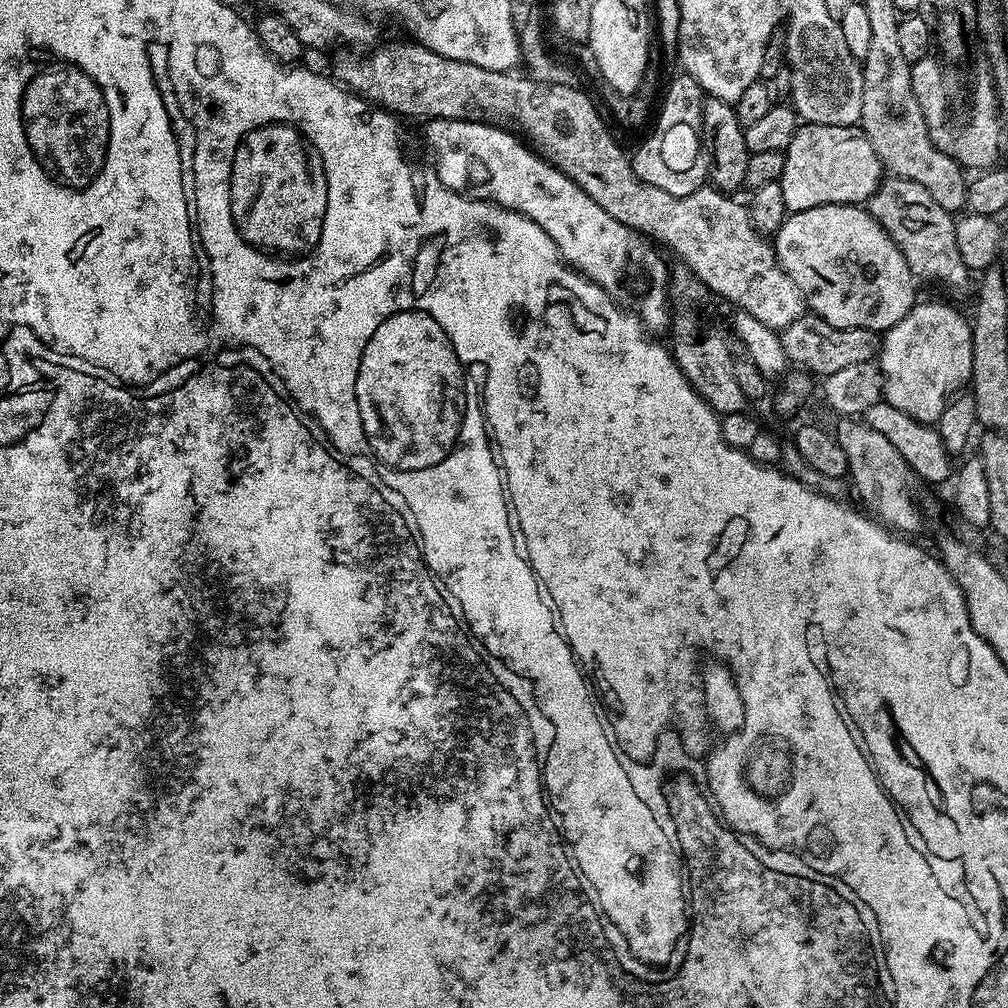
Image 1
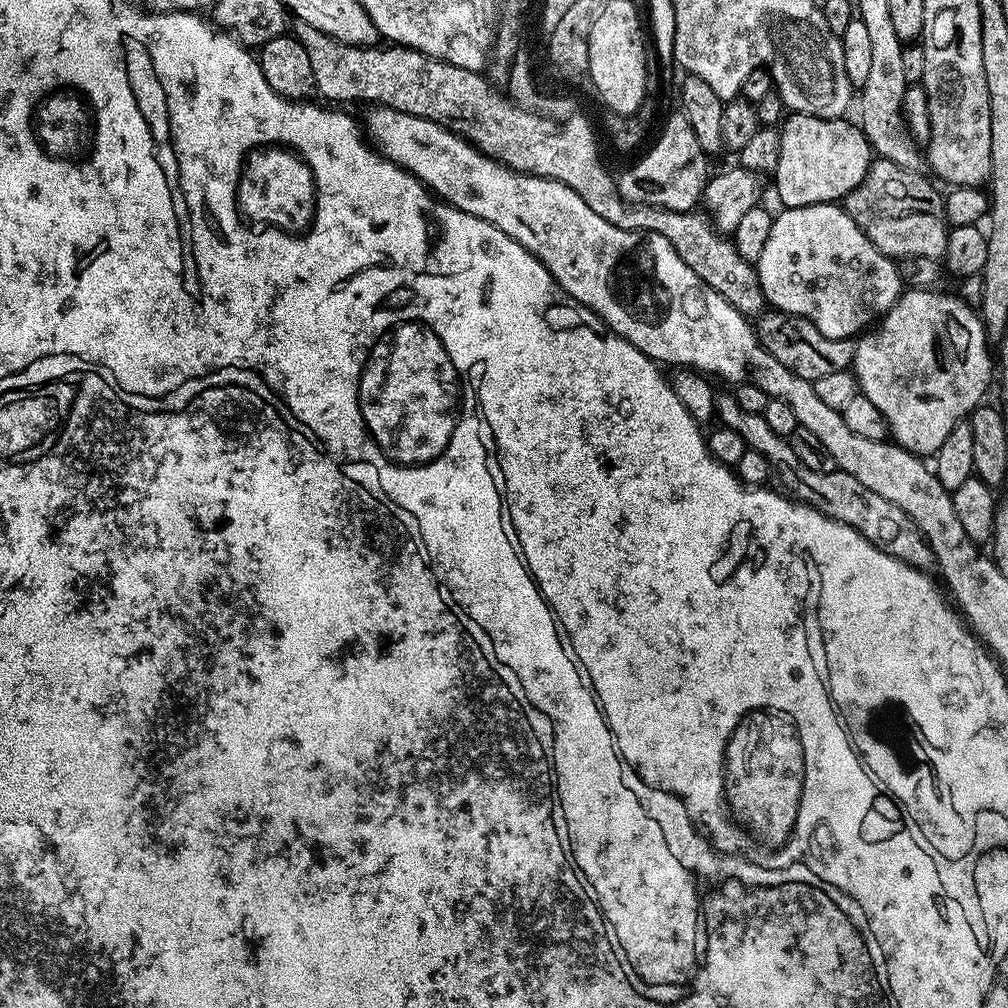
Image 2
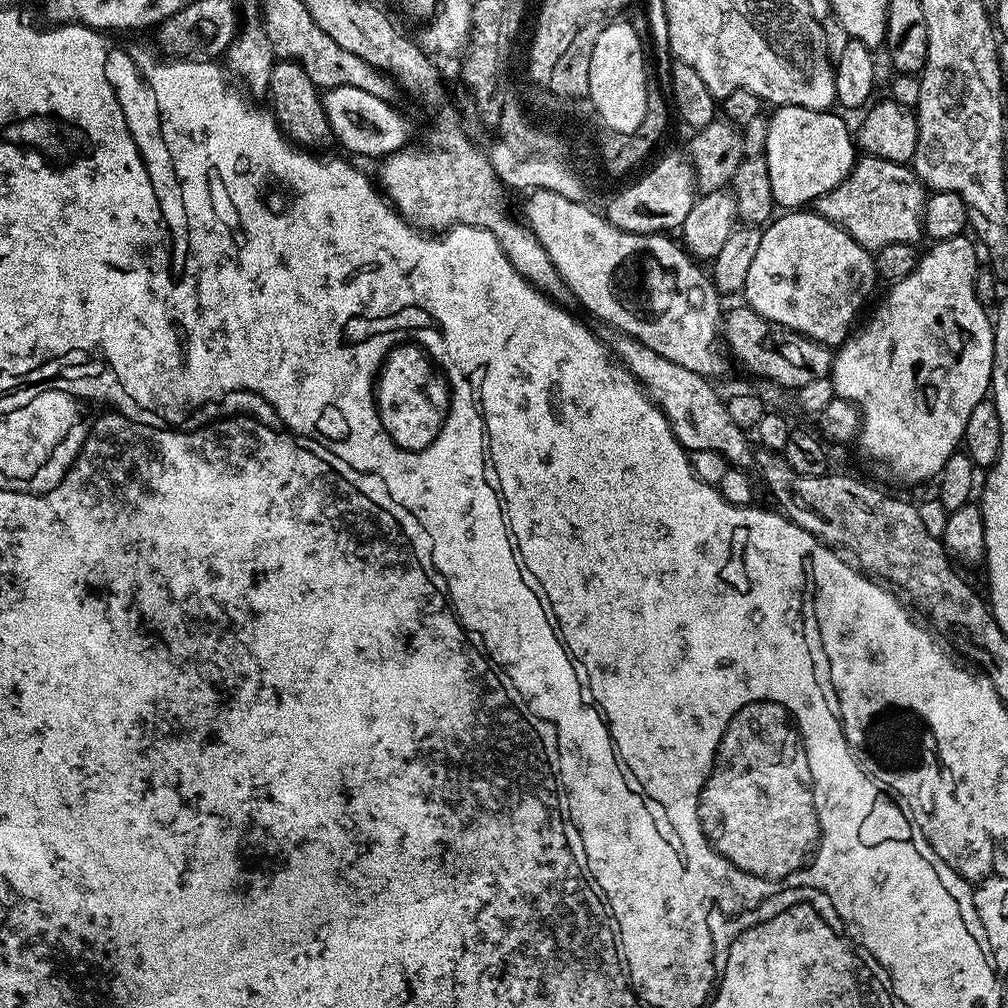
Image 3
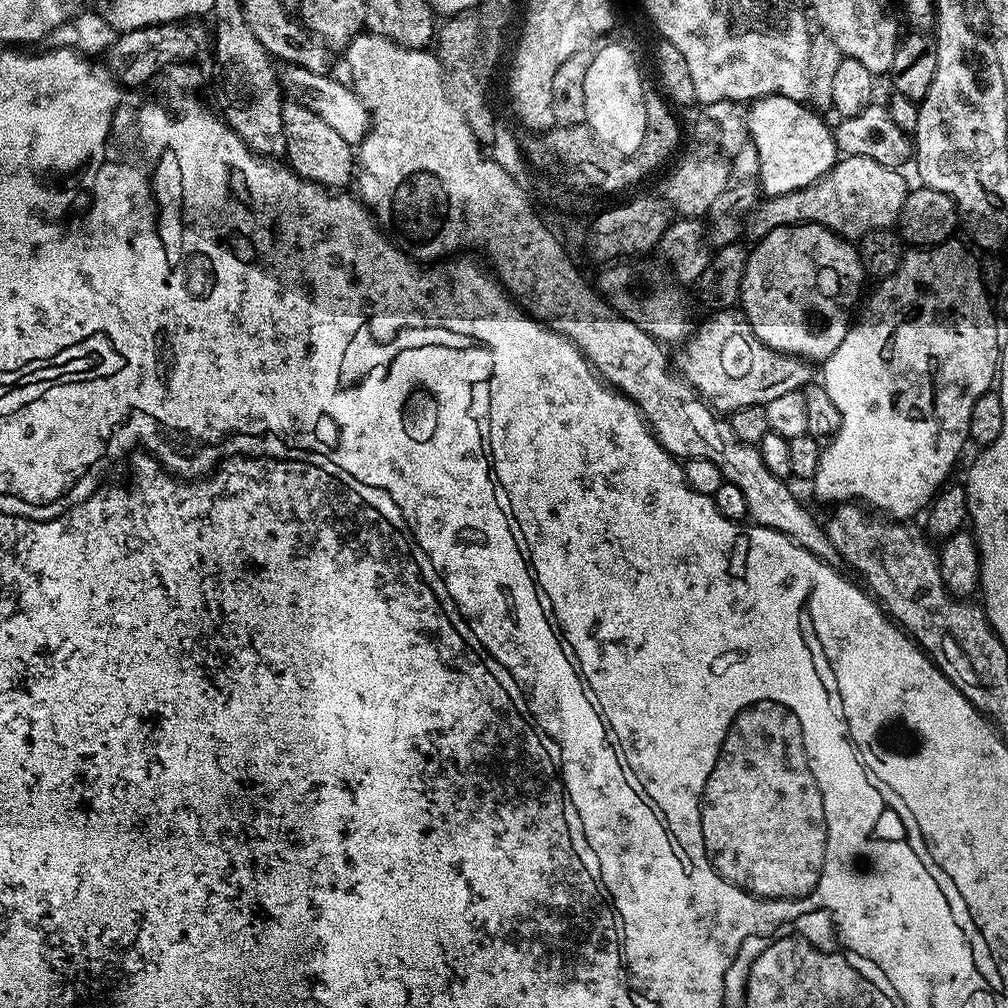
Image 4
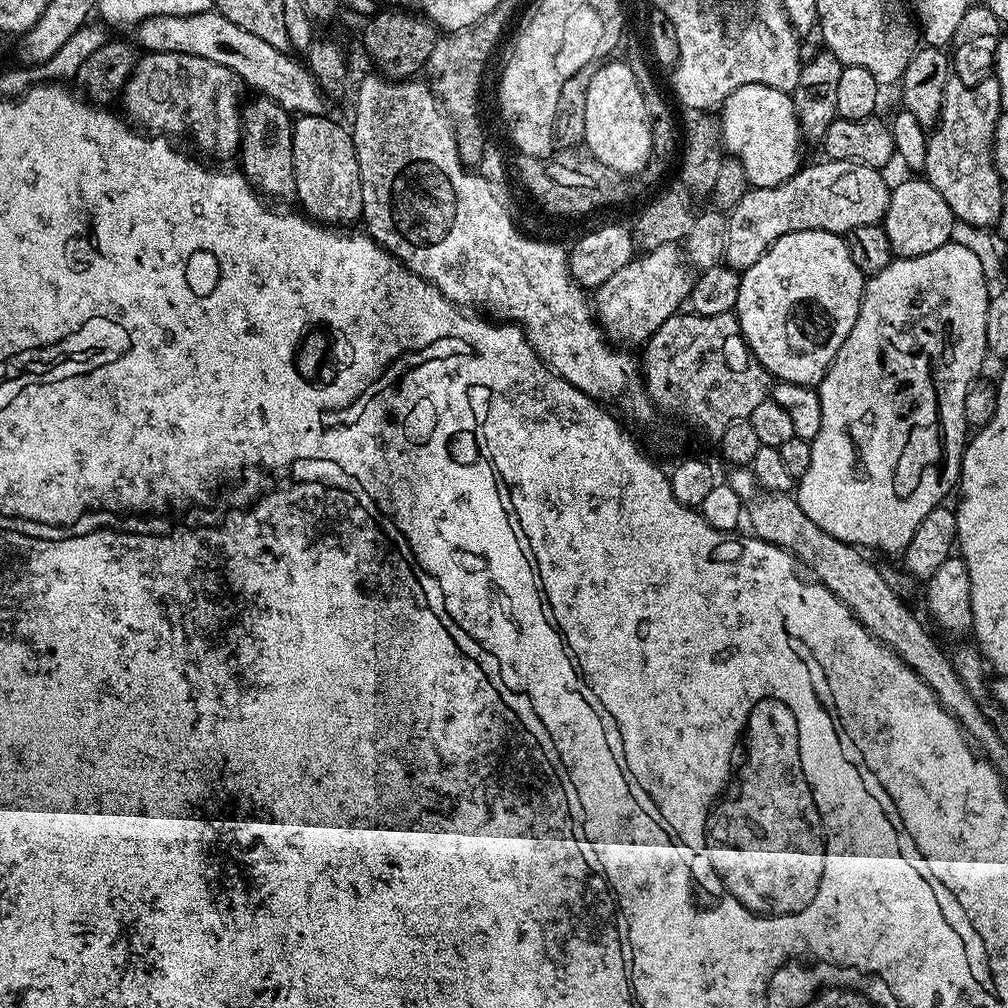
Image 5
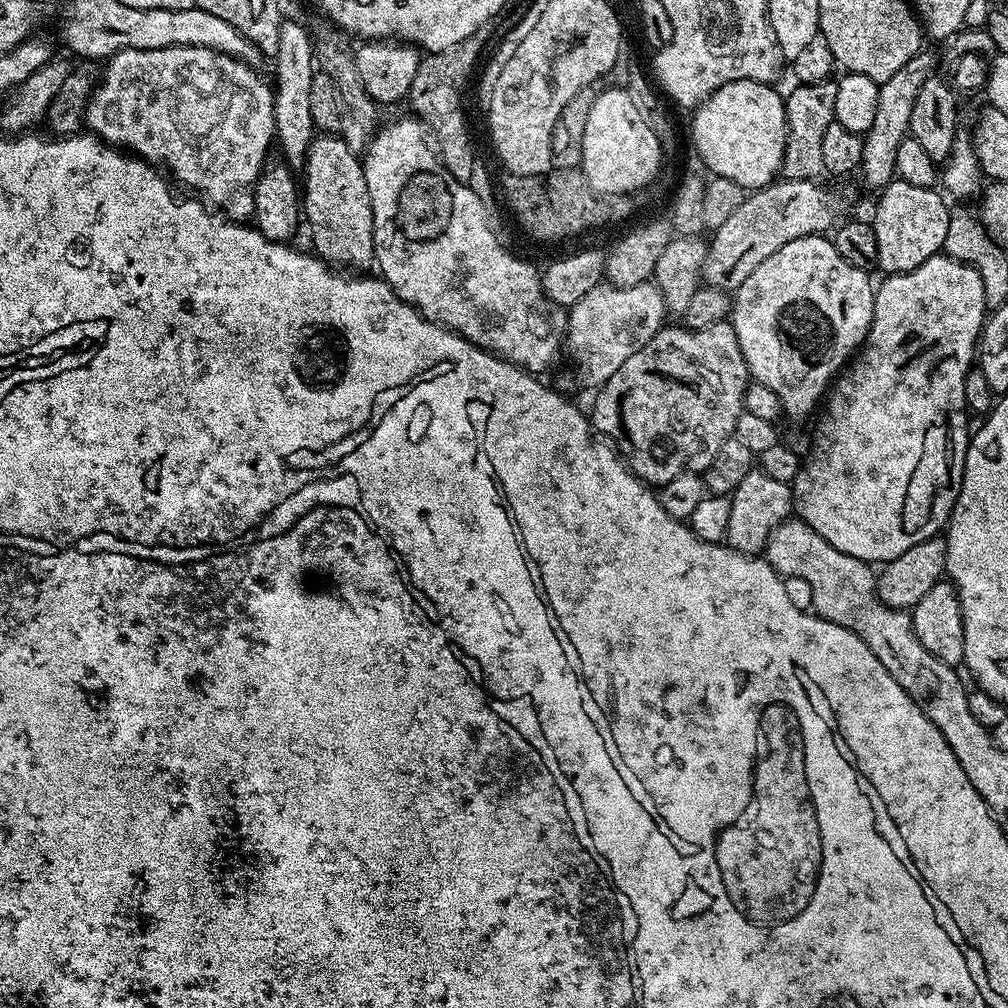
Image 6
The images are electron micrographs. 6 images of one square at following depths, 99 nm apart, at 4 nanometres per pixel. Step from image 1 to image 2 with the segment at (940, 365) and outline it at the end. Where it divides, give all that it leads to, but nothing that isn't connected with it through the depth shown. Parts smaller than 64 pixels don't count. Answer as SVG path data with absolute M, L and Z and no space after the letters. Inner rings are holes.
M904 290L896 300L896 305L888 312L883 313L879 323L871 330L865 331L856 340L856 353L852 359L851 371L855 375L859 395L870 398L870 402L874 402L874 406L878 406L882 418L888 424L891 439L915 456L928 458L938 450L938 446L942 446L942 442L946 442L946 434L950 434L950 430L954 430L954 426L971 416L972 411L980 407L982 401L987 397L984 395L987 394L988 383L992 380L992 360L988 357L988 349L990 349L990 343L977 309L965 304L959 295L947 296L944 290Z

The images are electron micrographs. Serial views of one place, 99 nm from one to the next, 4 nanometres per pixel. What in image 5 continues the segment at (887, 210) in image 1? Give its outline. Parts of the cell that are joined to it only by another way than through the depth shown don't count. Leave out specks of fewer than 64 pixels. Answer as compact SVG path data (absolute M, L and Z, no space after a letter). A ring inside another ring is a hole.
M821 159L821 164L801 166L786 182L765 188L749 187L728 217L724 260L728 267L743 270L754 266L778 238L802 230L847 234L858 226L881 223L890 202L885 173L858 162Z

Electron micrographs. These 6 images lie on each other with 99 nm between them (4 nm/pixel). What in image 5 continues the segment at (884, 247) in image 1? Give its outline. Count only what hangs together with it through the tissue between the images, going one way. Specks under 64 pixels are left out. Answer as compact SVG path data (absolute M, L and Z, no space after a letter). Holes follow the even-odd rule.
M822 230L786 234L771 244L754 266L743 269L734 315L740 322L740 332L748 343L748 349L755 354L769 377L795 384L819 385L842 342L846 342L850 330L854 330L864 297L865 279L864 273L854 266L850 258L847 239Z

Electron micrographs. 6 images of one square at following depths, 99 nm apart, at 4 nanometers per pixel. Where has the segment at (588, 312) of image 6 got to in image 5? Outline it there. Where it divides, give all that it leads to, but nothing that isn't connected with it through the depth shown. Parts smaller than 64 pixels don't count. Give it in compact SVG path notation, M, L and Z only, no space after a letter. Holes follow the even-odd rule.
M680 244L651 248L645 254L637 255L607 282L602 282L600 288L595 289L594 315L613 345L647 345L658 326L662 326L666 318L677 315L682 308L680 303L683 300L685 303L691 297L693 279L693 269Z

